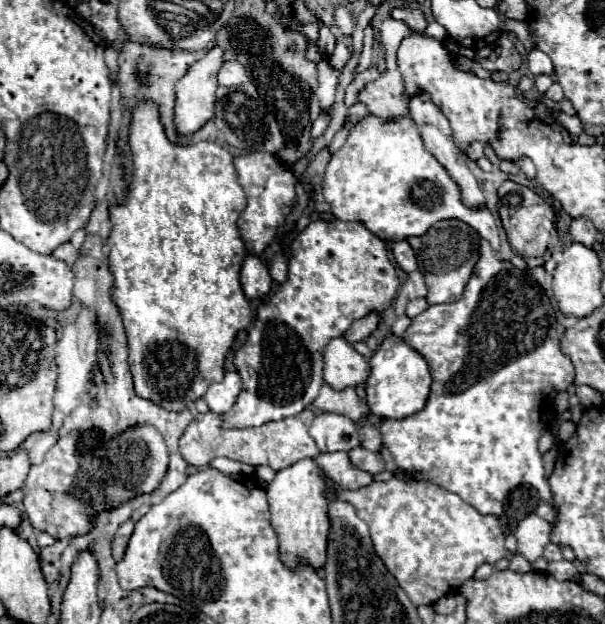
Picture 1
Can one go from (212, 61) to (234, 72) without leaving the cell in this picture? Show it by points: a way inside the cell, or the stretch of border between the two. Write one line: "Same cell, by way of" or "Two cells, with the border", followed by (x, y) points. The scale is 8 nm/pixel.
Two cells, with the border (219, 86), (217, 78), (218, 71), (220, 71), (225, 61)

